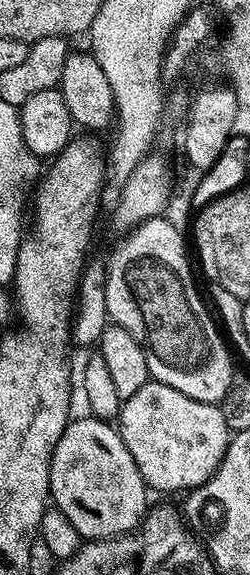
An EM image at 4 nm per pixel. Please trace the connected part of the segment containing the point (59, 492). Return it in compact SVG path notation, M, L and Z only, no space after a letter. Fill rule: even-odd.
M94 416L86 417L68 421L61 440L57 440L51 454L50 501L54 509L69 516L69 524L77 528L80 539L106 540L138 531L149 509L149 487L143 481L133 456L129 456L129 448L125 448L118 429L110 421Z

